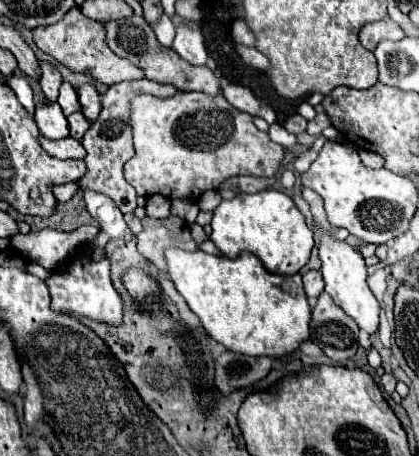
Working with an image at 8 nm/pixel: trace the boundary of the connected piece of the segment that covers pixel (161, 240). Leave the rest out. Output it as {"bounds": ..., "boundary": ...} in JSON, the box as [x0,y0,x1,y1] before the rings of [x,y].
{"bounds":[137,216,197,270],"boundary":[[[145,216],[141,224],[143,230],[137,234],[137,250],[159,270],[165,270],[163,250],[167,246],[177,246],[183,250],[197,248],[189,234],[189,224],[177,216],[167,216],[163,220]]]}

